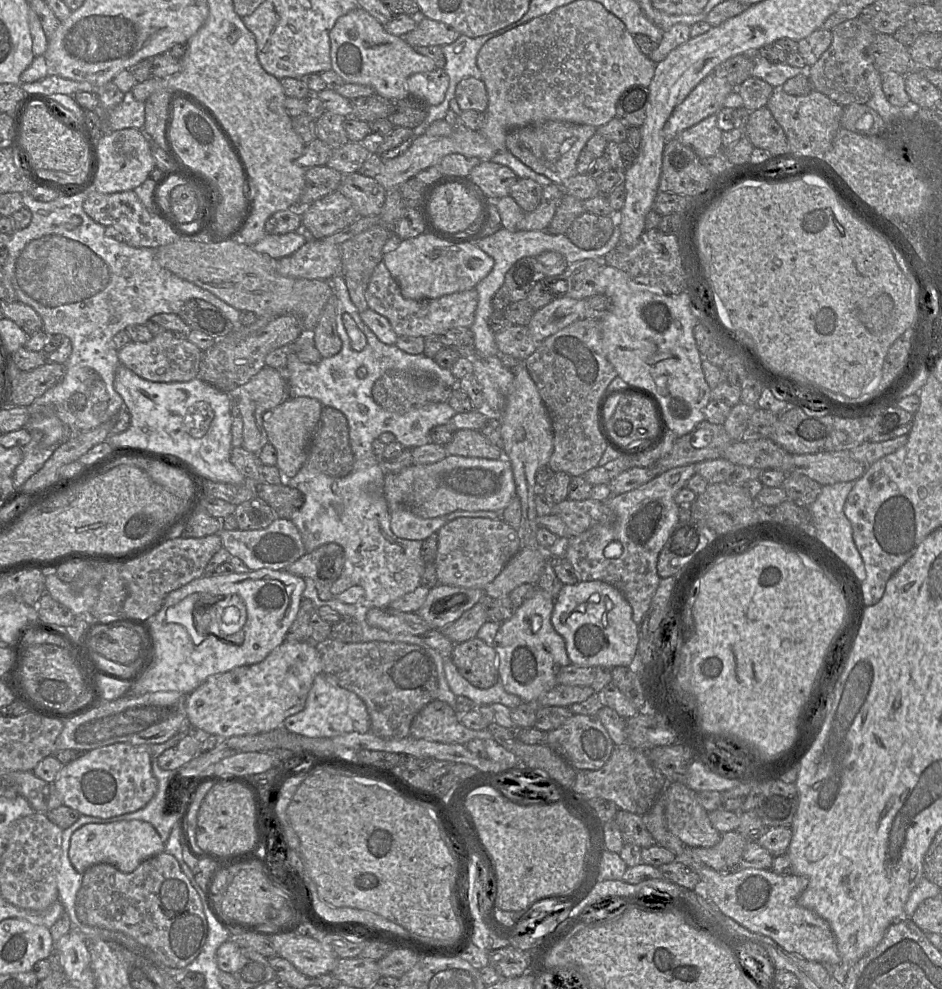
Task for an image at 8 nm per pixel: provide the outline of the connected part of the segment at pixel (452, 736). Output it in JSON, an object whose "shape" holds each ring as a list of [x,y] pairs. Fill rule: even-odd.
{"shape":[[[435,699],[413,719],[410,736],[440,743],[465,745],[473,739],[493,738],[488,729],[471,730],[460,722],[460,715],[448,703]]]}

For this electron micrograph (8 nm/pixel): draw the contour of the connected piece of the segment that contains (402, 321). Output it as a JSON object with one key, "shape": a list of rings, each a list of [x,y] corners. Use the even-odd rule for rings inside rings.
{"shape":[[[381,261],[374,269],[367,289],[369,309],[386,317],[393,330],[399,336],[440,336],[454,328],[470,328],[474,322],[478,303],[476,289],[452,293],[434,299],[407,299],[400,290],[398,283],[391,276]]]}

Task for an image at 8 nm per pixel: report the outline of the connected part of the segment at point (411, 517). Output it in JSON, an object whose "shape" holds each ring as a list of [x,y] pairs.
{"shape":[[[406,506],[391,508],[389,514],[392,532],[398,538],[408,540],[424,541],[448,522],[445,516],[421,518]]]}

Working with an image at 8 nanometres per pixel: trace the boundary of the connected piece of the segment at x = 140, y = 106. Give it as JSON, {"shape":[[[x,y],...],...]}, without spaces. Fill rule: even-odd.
{"shape":[[[132,91],[124,94],[123,101],[112,110],[104,110],[99,107],[95,110],[104,124],[105,132],[113,132],[122,129],[143,129],[145,122],[145,103],[137,101]]]}

